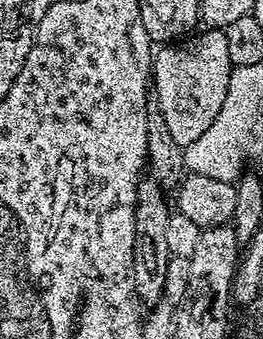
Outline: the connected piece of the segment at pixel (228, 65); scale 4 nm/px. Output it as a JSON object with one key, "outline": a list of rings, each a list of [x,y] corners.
{"outline":[[[203,30],[200,36],[194,36],[174,46],[160,47],[153,56],[154,99],[159,102],[161,114],[165,114],[173,142],[184,146],[197,142],[197,138],[213,126],[213,118],[217,118],[217,110],[221,110],[221,102],[225,102],[233,67],[226,31]]]}

